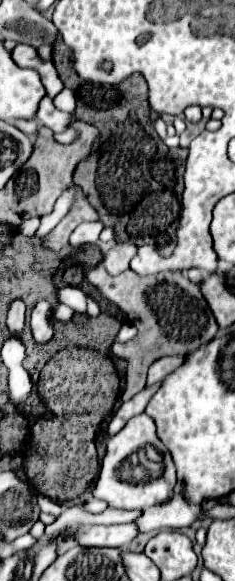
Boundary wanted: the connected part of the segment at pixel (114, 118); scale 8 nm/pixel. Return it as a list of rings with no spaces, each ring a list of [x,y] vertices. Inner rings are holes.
[[[59,36],[52,49],[52,60],[65,87],[77,90],[79,101],[75,119],[93,123],[101,131],[99,139],[93,143],[93,153],[77,165],[73,179],[81,185],[87,201],[97,209],[103,225],[115,229],[115,241],[133,243],[137,247],[153,245],[162,257],[169,257],[176,247],[177,191],[179,183],[183,183],[185,169],[181,165],[185,165],[187,149],[169,149],[155,135],[149,119],[149,87],[141,73],[133,73],[113,87],[83,83],[72,68],[71,52],[65,46]]]

